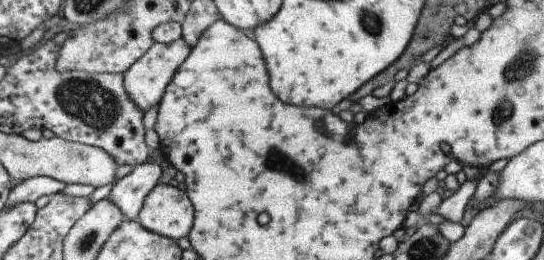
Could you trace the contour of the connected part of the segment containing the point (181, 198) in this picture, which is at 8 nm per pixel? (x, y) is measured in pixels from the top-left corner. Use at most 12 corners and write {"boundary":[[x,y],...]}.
{"boundary":[[156,183],[137,217],[142,228],[178,240],[193,206],[185,192]]}

